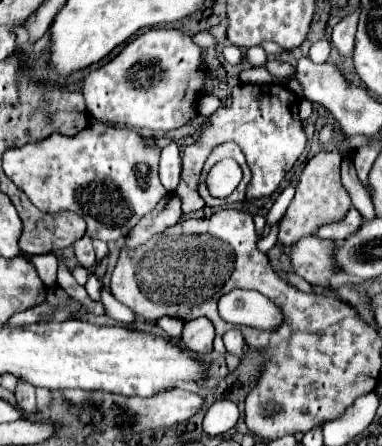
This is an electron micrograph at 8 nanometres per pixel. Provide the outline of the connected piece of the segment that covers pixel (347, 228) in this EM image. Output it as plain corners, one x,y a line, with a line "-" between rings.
350,208
346,218
334,226
322,226
322,230
318,230
316,236
320,238
332,238
332,240
346,240
348,236
352,236
354,232
358,232
358,228
364,224
364,218
360,216
360,212
356,208

